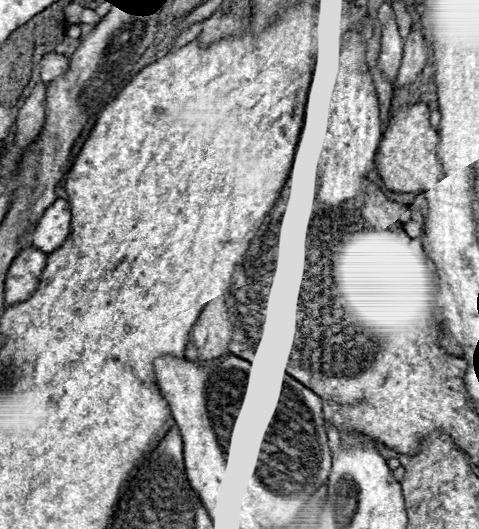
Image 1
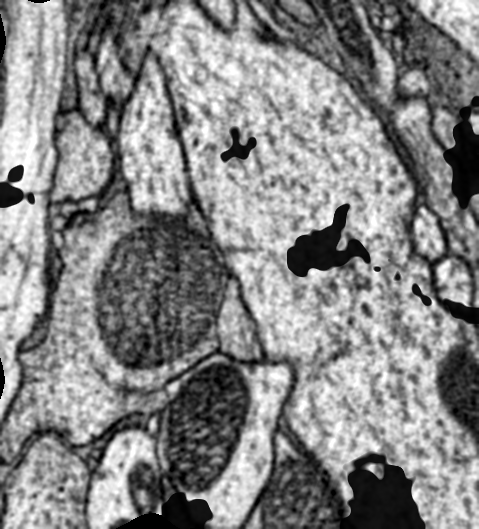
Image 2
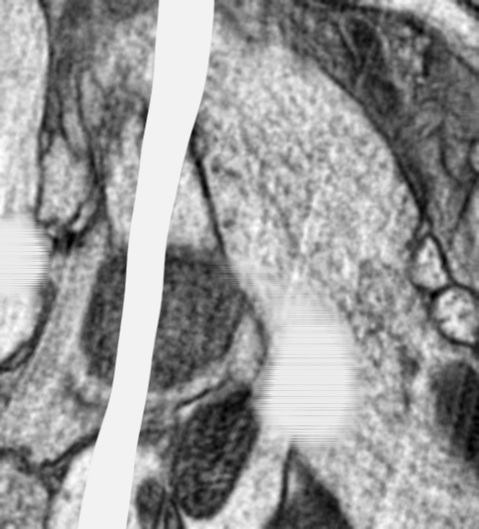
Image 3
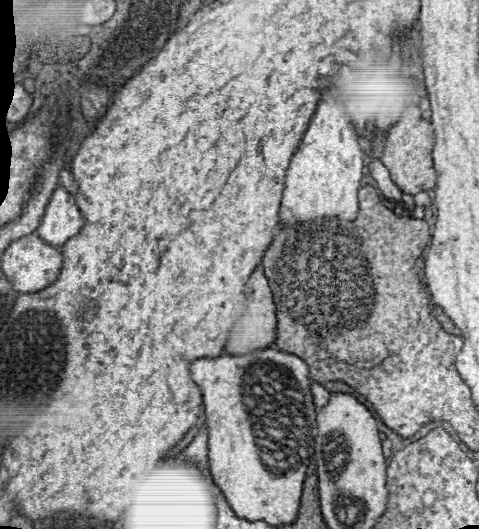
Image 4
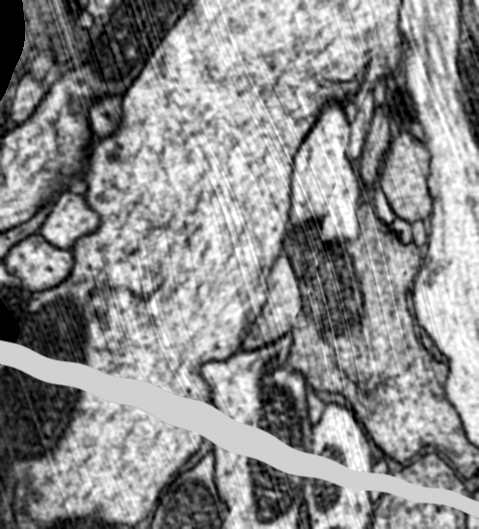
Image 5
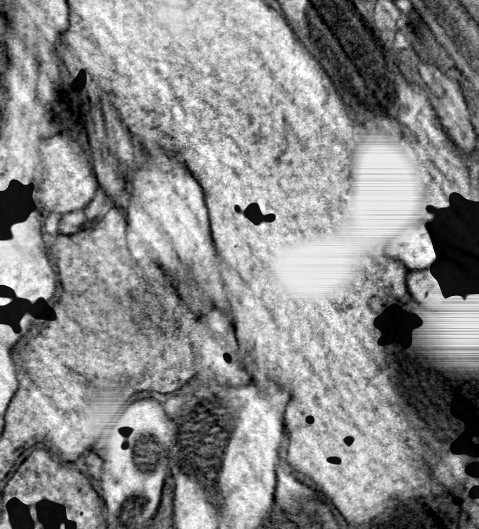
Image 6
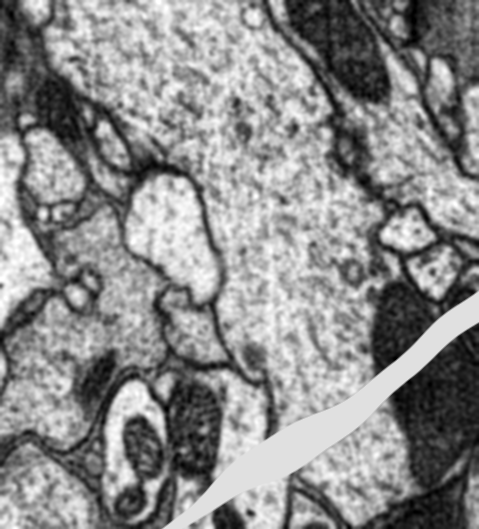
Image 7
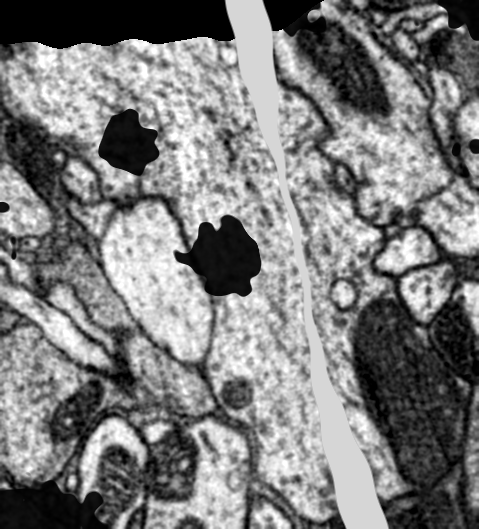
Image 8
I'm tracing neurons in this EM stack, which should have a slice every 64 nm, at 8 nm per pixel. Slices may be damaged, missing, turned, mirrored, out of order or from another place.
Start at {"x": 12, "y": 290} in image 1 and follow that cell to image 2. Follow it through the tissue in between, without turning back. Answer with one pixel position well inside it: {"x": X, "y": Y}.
{"x": 452, "y": 278}

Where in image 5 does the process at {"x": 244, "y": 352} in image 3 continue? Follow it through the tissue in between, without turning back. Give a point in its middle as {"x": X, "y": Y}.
{"x": 281, "y": 316}

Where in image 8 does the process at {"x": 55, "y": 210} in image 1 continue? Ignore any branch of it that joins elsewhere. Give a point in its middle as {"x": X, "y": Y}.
{"x": 412, "y": 249}

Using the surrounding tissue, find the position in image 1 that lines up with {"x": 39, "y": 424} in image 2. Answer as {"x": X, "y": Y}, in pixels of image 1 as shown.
{"x": 449, "y": 433}

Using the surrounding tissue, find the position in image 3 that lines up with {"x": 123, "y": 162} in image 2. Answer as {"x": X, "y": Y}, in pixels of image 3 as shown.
{"x": 105, "y": 182}

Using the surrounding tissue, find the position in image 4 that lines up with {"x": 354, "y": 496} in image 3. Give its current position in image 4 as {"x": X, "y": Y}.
{"x": 139, "y": 448}

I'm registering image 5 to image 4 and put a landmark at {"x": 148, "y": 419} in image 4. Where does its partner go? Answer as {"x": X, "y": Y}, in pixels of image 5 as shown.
{"x": 155, "y": 436}

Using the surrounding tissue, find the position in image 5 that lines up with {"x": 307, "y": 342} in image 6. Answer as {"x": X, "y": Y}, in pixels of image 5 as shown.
{"x": 180, "y": 332}

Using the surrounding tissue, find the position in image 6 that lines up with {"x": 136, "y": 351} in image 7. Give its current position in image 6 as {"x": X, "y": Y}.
{"x": 154, "y": 377}

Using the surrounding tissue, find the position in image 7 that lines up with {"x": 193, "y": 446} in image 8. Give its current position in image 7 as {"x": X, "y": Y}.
{"x": 213, "y": 408}

